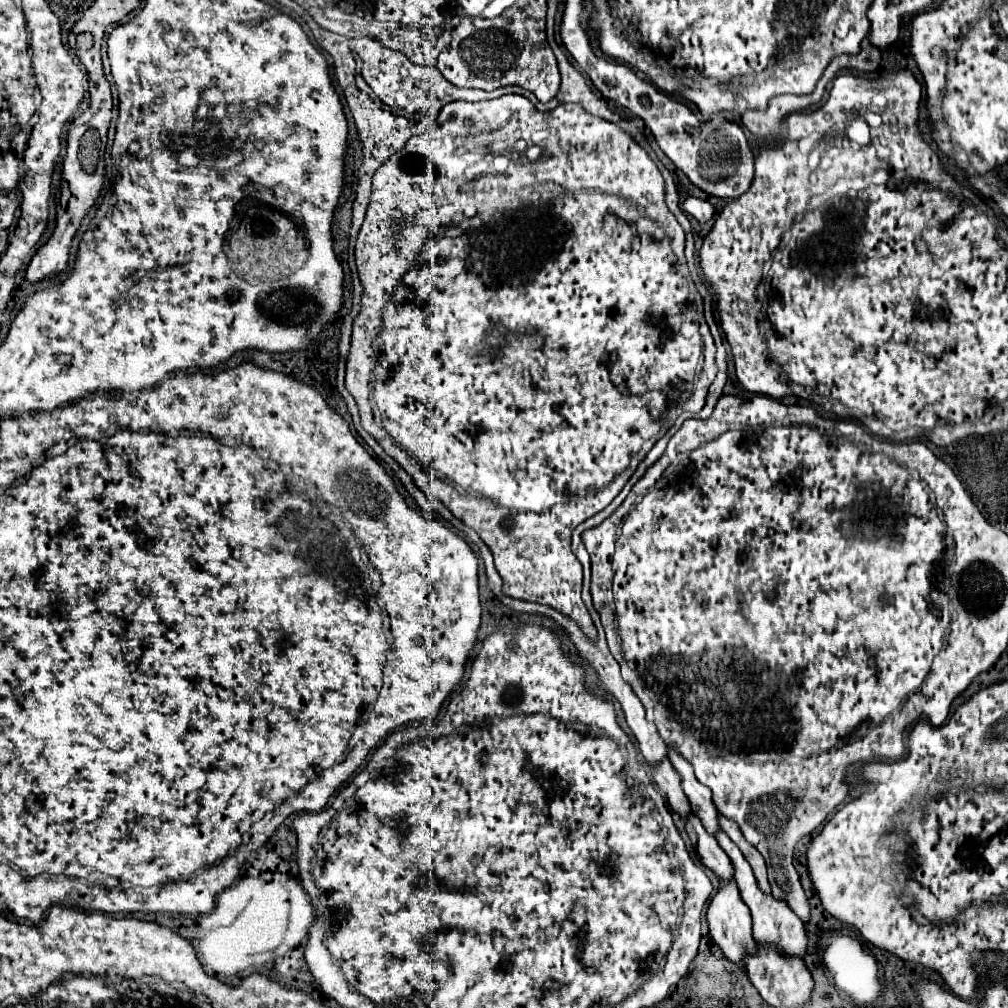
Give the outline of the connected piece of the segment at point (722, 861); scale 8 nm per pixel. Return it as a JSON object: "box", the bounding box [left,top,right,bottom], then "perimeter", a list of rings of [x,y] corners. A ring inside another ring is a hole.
{"box":[685,815,735,881],"perimeter":[[[691,815],[691,817],[685,821],[685,829],[687,829],[687,835],[691,837],[693,847],[695,847],[697,853],[699,853],[701,863],[703,863],[707,869],[711,869],[721,881],[733,879],[733,873],[735,873],[735,871],[733,871],[731,859],[729,859],[727,853],[719,847],[717,839],[705,831],[705,827],[703,827],[701,821],[699,821],[699,817]]]}

